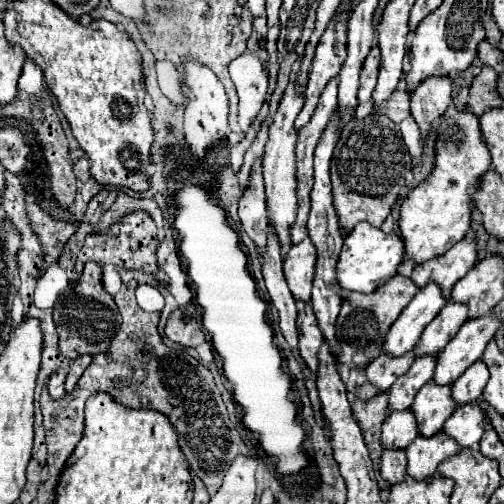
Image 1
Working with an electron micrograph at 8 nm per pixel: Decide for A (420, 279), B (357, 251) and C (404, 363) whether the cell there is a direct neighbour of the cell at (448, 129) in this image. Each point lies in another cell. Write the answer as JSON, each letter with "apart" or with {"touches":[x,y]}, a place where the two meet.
{"A":{"touches":[442,253]},"B":{"touches":[403,246]},"C":"apart"}

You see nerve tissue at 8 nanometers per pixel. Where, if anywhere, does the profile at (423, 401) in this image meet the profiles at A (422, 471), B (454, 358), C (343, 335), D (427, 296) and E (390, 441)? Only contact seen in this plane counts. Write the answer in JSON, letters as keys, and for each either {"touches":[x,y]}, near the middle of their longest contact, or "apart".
{"A":{"touches":[430,436]},"B":{"touches":[439,384]},"C":"apart","D":"apart","E":{"touches":[415,420]}}

